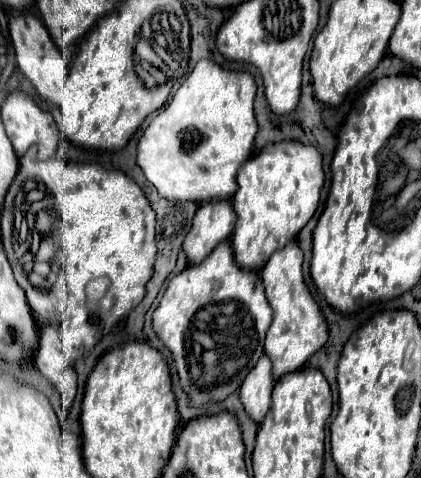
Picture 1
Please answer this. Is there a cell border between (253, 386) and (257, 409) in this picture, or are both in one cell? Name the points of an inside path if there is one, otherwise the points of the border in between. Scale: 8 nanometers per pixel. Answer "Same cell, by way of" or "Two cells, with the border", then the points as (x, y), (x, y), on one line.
Same cell, by way of (253, 398)

